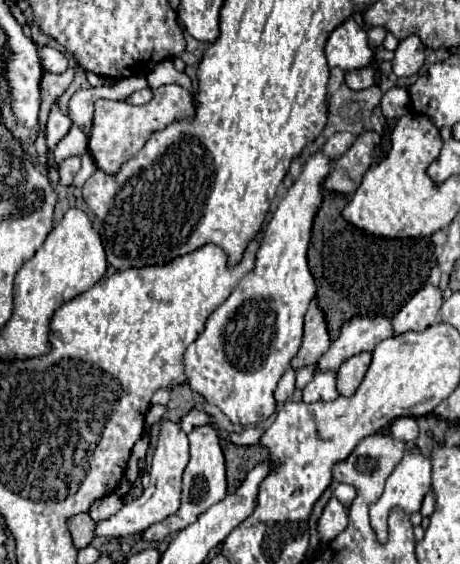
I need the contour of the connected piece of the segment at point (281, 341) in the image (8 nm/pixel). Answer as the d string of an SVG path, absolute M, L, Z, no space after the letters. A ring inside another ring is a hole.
M322 151L308 157L298 179L292 183L286 195L272 209L272 215L270 215L272 219L266 227L262 245L256 255L256 267L240 279L240 283L230 293L230 297L208 317L202 337L198 337L184 353L184 371L188 377L190 389L200 393L208 403L220 407L230 417L232 423L256 425L268 419L276 411L274 389L278 381L282 379L286 367L290 365L292 357L300 349L304 313L308 309L308 303L316 295L316 285L308 269L306 253L310 245L312 221L318 207L322 205L320 189L322 189L322 181L330 173L330 163L332 161Z

